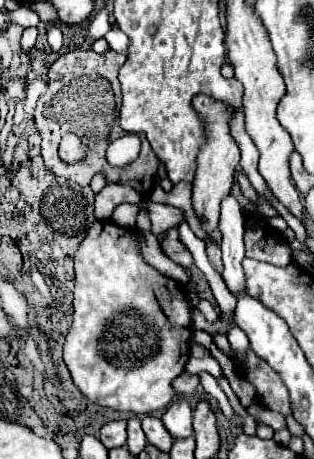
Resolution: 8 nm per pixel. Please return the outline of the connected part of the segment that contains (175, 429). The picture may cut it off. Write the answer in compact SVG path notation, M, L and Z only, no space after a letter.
M185 399L175 401L173 405L167 407L167 411L161 417L165 429L173 435L173 439L185 439L189 435L193 435L193 427L191 427L191 407Z

